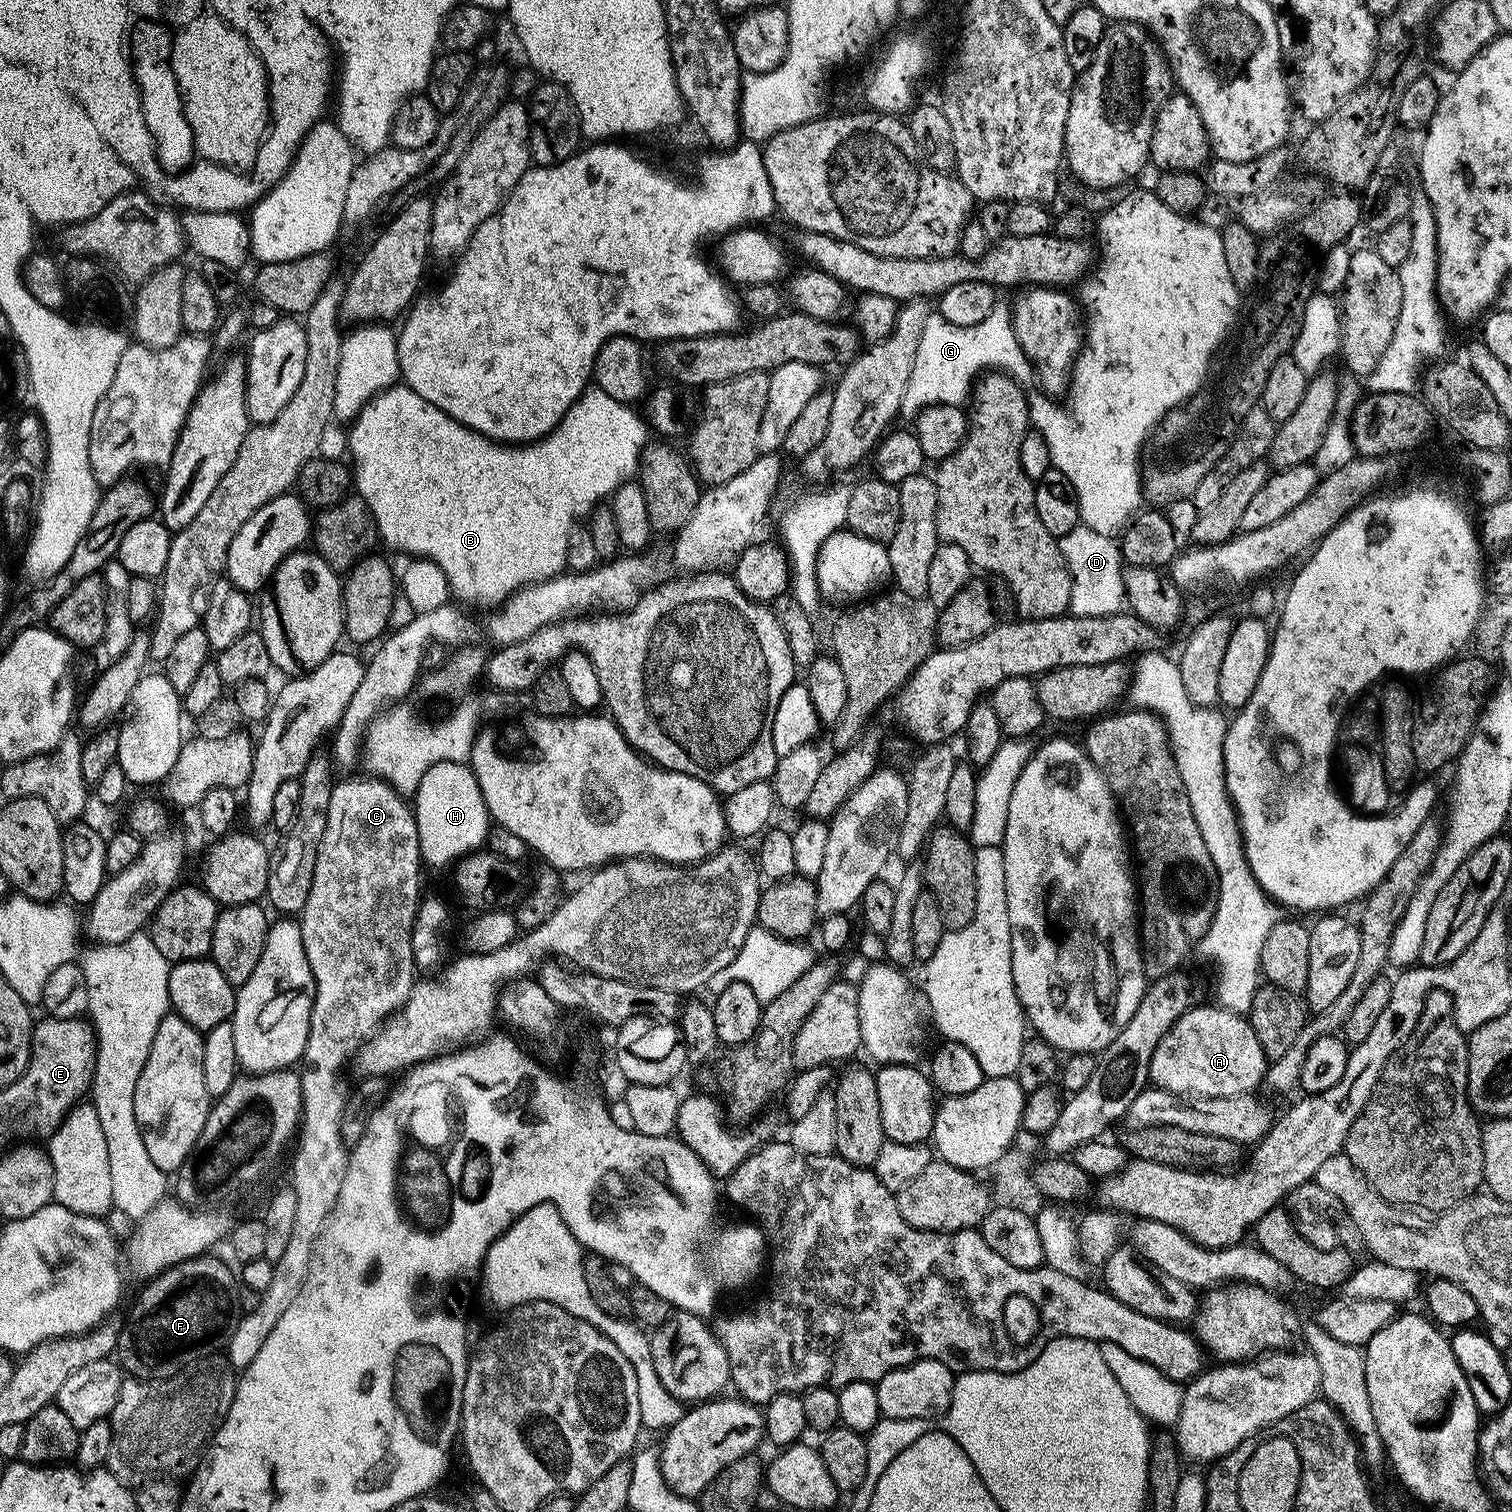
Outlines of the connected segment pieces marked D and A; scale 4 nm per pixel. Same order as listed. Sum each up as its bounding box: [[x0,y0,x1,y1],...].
[[1059,524,1127,617],[1148,1004,1270,1098]]

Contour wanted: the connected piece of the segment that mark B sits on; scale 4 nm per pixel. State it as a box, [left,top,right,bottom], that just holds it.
[350,386,650,600]

